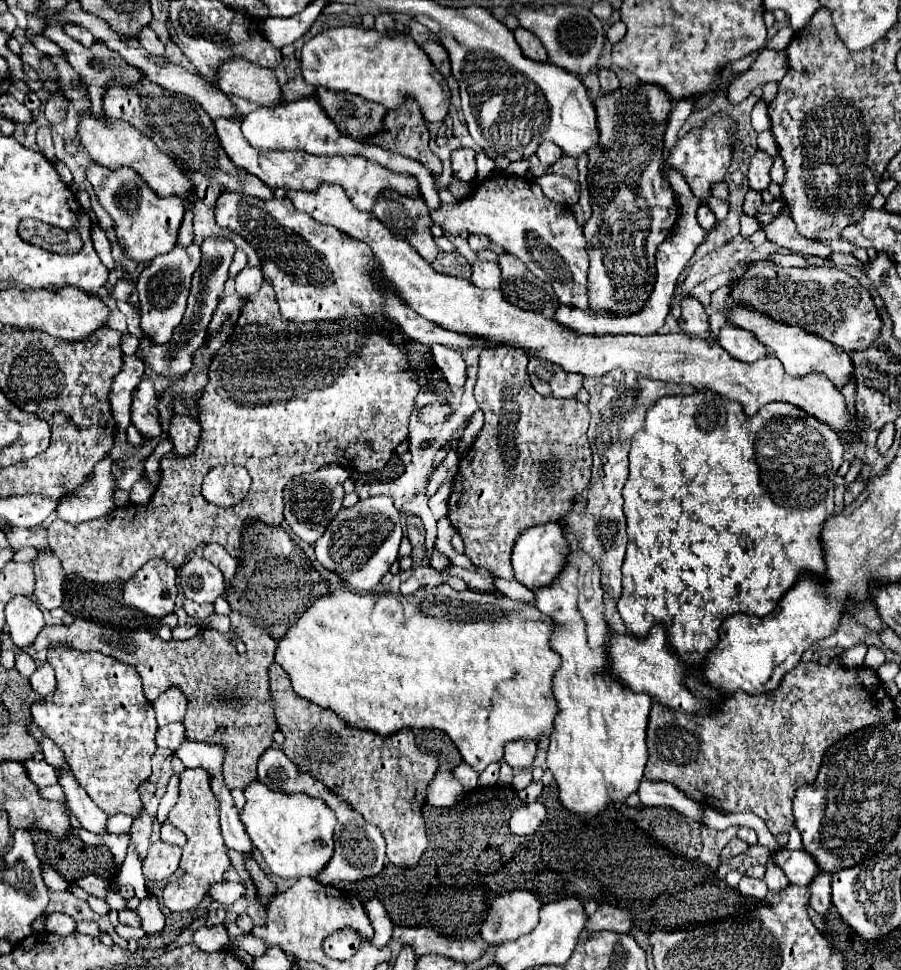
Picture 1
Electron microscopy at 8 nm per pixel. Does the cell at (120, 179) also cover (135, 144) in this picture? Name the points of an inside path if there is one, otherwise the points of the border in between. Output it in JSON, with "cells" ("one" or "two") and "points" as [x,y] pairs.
{"cells":"two","points":[[93,164],[100,164],[102,167],[113,170],[129,167],[136,171],[150,186],[150,189],[153,189],[154,193],[157,194]]}

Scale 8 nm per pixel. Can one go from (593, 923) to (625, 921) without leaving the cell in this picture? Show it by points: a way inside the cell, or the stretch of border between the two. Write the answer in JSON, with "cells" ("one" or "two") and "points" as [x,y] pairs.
{"cells":"one","points":[[610,922]]}

